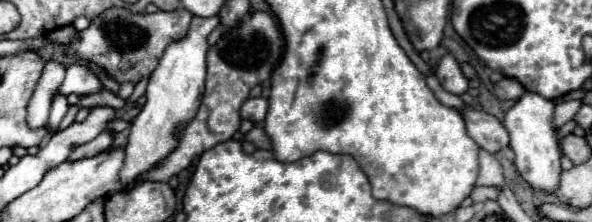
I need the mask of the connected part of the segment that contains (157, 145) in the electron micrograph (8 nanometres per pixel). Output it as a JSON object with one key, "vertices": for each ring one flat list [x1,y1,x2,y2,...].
{"vertices":[[194,16,190,30,186,38,172,42,164,56,160,58,156,70,150,76,150,84,146,88,146,104,142,112,134,118,128,146,126,146,126,158,124,158,124,170,120,170,120,178,128,182,128,190,132,190,138,182,132,182,132,178,140,178,144,170,152,170,156,162,162,162,176,150,180,144,180,130,184,128,184,122,192,122,196,116,196,110,200,108,200,98,204,94,204,78,206,78,206,54,208,44,206,38,210,32,218,26,218,16,212,18,200,18]]}

